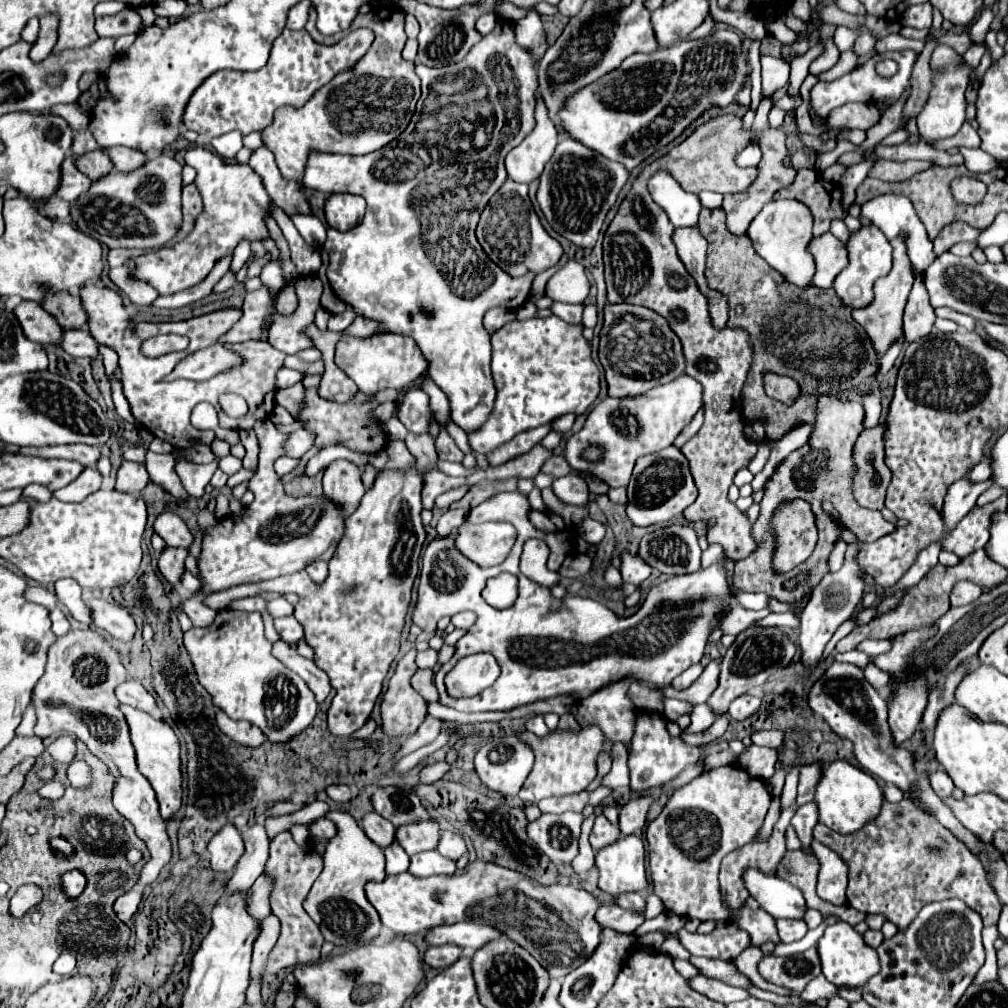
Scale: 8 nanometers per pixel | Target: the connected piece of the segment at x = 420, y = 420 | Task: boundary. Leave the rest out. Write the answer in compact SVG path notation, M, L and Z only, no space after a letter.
M419 391L407 393L401 409L399 409L399 419L401 423L411 431L411 433L429 433L429 425L433 419L433 411L429 407L429 395Z

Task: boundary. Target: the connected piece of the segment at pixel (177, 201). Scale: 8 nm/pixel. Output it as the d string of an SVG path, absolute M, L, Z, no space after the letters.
M159 155L155 159L149 159L141 169L133 173L113 171L103 179L95 181L91 189L77 199L79 211L71 209L71 215L83 233L97 239L99 243L105 243L109 249L115 249L115 247L157 249L157 247L163 247L167 241L171 241L181 227L181 189L183 189L181 165L173 157Z

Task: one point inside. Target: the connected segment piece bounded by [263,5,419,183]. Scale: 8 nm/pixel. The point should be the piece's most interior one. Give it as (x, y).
(362, 109)

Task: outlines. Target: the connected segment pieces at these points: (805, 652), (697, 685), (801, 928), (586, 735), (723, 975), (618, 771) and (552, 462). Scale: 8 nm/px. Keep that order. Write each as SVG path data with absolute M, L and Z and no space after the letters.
M848 544L843 567L837 573L829 573L823 577L823 581L815 587L809 603L805 605L803 613L801 613L801 637L799 637L799 647L801 647L801 663L803 667L813 673L813 669L817 667L825 645L829 643L829 639L833 637L833 633L837 631L837 627L851 619L857 603L863 597L863 589L865 589L865 569L859 565L857 561L857 553L860 544Z
M711 659L709 665L703 669L701 677L689 689L679 691L677 699L683 699L693 705L705 703L709 699L709 695L715 691L717 681L719 681L719 659Z
M777 919L777 931L779 931L781 943L791 943L791 941L799 941L805 937L807 925L805 925L805 921Z
M587 725L581 727L579 731L553 729L545 737L537 737L529 731L523 731L517 733L517 737L519 741L527 743L535 753L535 765L519 791L519 797L527 803L539 803L545 797L563 797L569 793L583 791L597 775L597 757L601 753L613 755L611 753L613 741L609 741L597 725Z
M689 957L689 961L699 969L701 975L719 979L727 985L737 985L737 987L751 987L753 983L737 971L733 961L721 961L721 959L707 959L707 957Z
M619 741L615 743L615 751L619 753L619 759L613 761L611 773L603 779L603 785L611 789L627 789L629 787L629 765L627 765L627 747L625 743L621 745Z
M553 455L541 469L543 473L551 473L553 477L563 477L563 475L569 475L569 473L575 473L577 469L569 467L569 463L565 461L563 455Z

